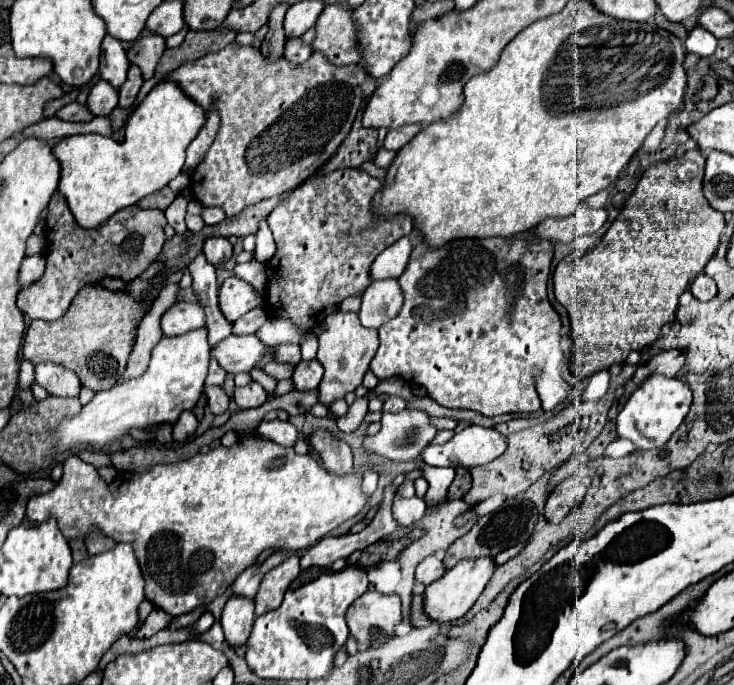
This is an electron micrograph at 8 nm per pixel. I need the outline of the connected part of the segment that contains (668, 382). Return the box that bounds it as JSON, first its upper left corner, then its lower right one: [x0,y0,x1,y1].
[617,374,693,450]

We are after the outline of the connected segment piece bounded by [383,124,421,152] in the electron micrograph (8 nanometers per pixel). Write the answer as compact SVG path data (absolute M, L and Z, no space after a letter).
M407 124L407 126L399 126L399 128L393 128L387 132L387 138L385 138L385 148L387 150L401 150L417 132L421 130L419 124Z

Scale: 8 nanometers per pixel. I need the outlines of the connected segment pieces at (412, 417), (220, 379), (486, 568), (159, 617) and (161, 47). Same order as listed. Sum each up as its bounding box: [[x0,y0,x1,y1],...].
[[363,410,439,462],[205,358,227,386],[425,556,497,622],[139,608,171,638],[127,34,165,80]]

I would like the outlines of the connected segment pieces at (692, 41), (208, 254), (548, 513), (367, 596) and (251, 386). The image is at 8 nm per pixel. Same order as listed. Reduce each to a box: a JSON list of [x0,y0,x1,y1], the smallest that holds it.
[[685,26,717,58],[203,238,233,266],[545,476,585,524],[345,590,403,646],[233,382,267,410]]

